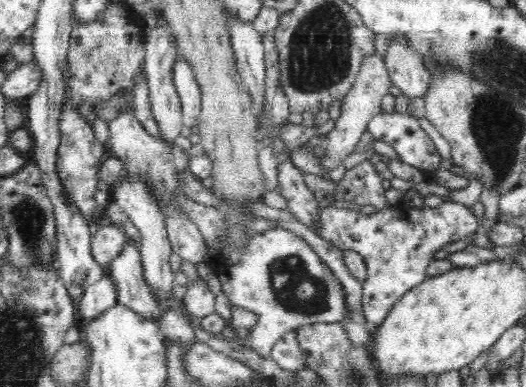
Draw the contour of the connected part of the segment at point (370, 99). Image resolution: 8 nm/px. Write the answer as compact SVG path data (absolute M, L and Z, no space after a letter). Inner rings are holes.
M377 52L367 55L362 60L354 85L342 99L342 113L335 121L334 129L326 135L325 154L318 158L320 166L324 170L331 171L336 169L350 153L354 153L354 147L356 147L360 137L362 137L362 133L367 130L369 121L372 117L381 113L382 97L388 95L392 87L394 85L391 82L388 68L385 66L385 58Z

